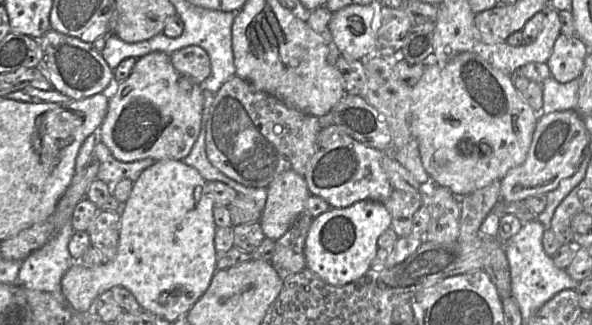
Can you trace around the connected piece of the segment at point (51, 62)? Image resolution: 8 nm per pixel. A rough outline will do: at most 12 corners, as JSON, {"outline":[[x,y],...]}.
{"outline":[[49,29],[39,69],[79,100],[101,93],[113,70],[92,43]]}

